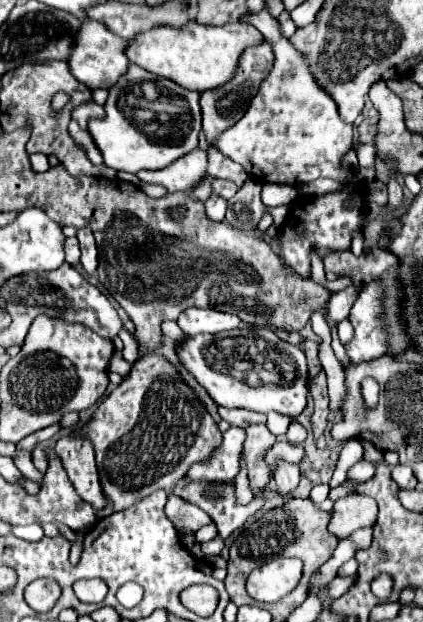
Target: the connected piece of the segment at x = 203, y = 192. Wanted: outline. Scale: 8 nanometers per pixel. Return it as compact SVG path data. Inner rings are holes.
M207 174L205 178L193 189L192 196L201 201L205 201L211 194L211 183L213 179L214 178L212 176Z

